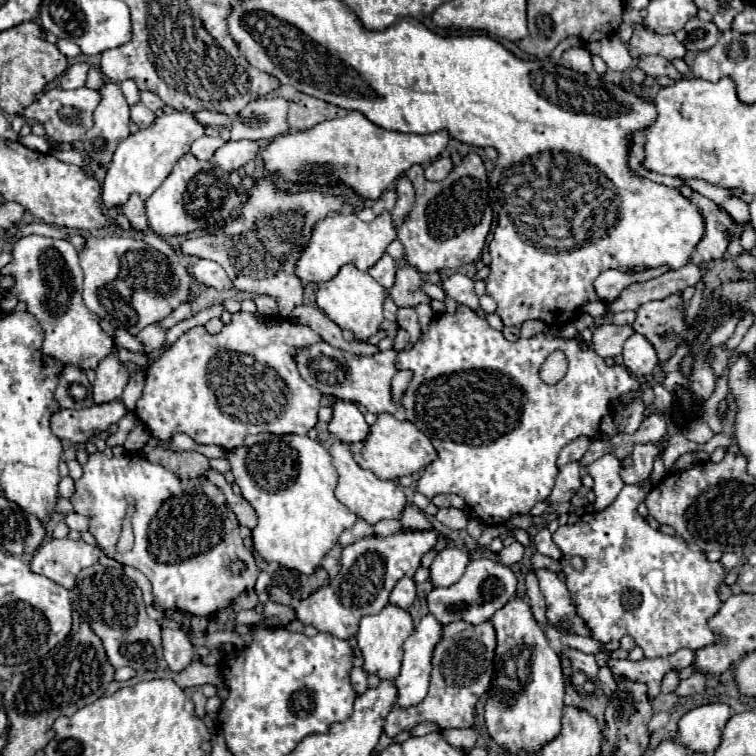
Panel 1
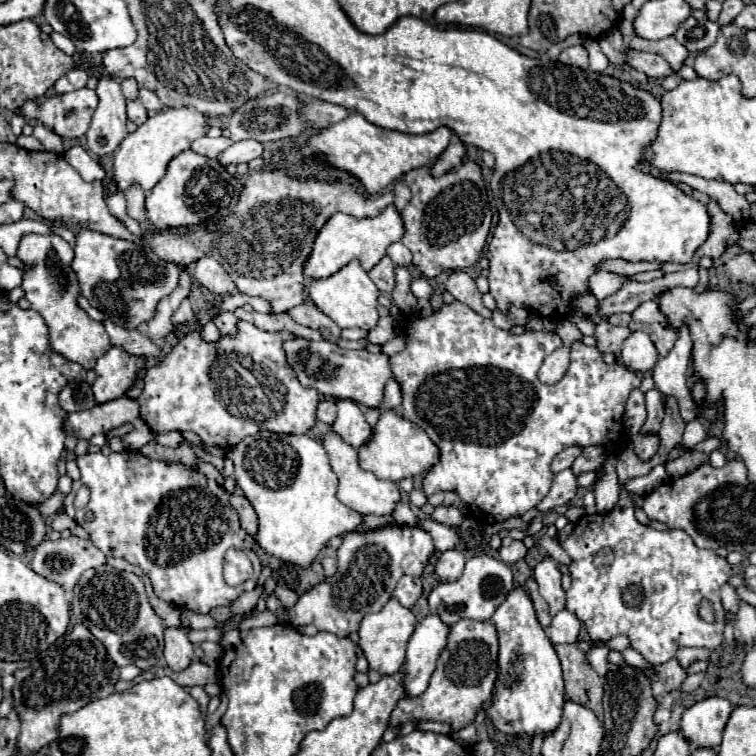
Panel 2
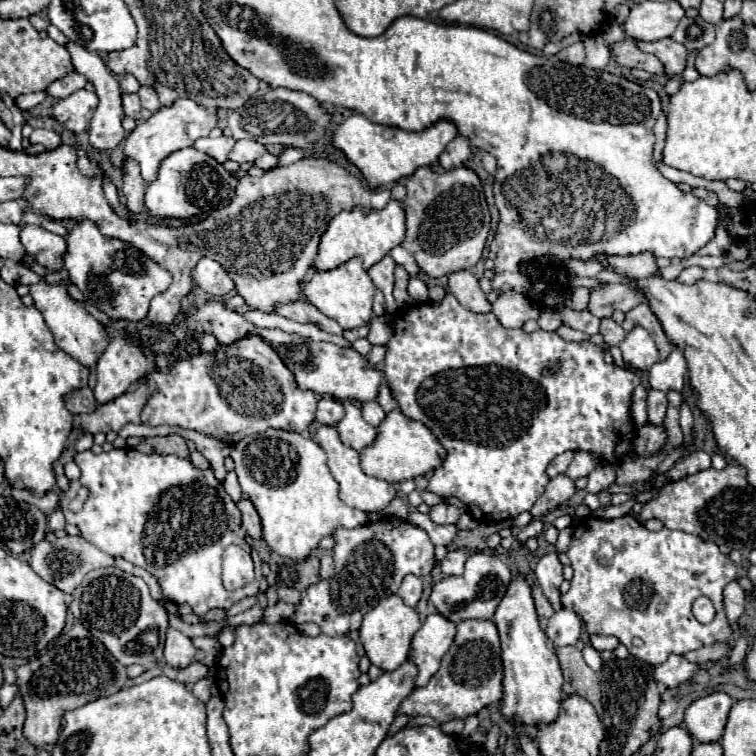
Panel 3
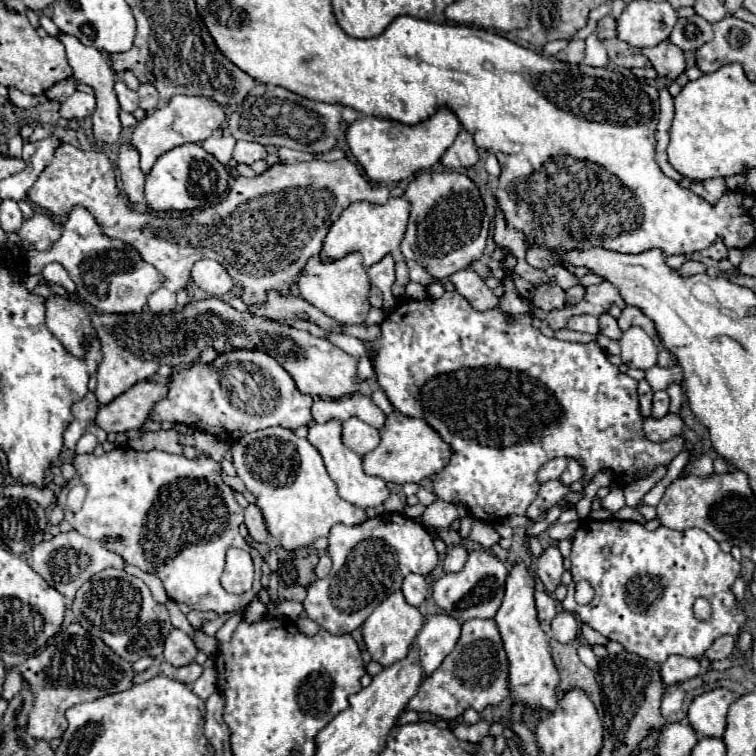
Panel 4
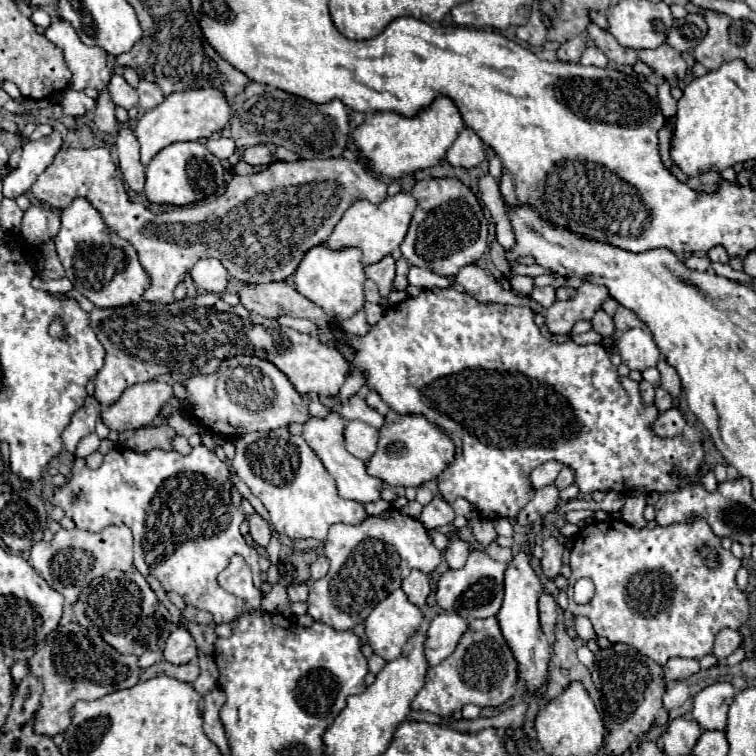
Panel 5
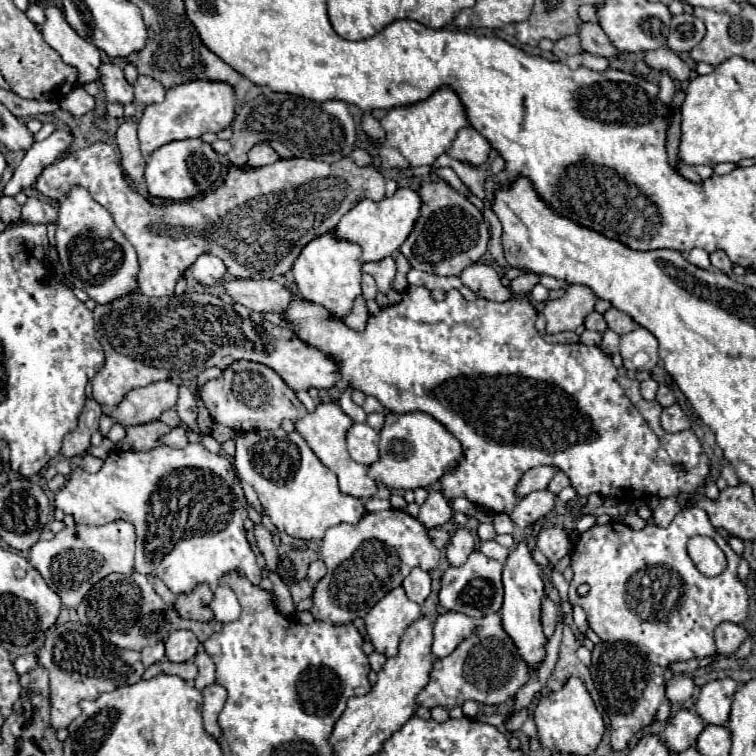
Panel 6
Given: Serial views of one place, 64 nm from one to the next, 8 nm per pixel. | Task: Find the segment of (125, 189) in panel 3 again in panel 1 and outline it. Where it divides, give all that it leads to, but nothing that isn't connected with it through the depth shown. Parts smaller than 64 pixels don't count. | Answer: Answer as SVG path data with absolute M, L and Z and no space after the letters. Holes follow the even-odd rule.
M132 196L132 200L128 200L128 204L122 210L126 214L126 218L132 224L132 230L146 230L148 228L148 220L144 214L144 202L138 196Z

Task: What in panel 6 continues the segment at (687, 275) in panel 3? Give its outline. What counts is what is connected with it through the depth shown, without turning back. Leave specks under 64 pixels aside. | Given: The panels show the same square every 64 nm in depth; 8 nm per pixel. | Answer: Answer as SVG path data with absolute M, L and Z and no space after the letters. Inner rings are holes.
M698 248L688 252L688 262L694 264L694 266L698 266L698 268L704 268L704 270L710 270L710 268L712 268L712 266L710 266L710 258L708 258L708 252L698 250Z

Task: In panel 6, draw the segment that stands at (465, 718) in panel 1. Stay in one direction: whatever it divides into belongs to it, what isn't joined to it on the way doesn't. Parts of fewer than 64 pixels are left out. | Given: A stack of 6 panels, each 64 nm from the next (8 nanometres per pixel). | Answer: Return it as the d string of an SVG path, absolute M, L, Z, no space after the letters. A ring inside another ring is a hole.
M492 614L476 620L476 630L450 656L434 662L434 668L430 672L430 682L416 696L416 704L428 710L432 710L434 706L444 706L446 710L452 710L454 706L462 706L466 700L474 700L480 704L504 704L506 700L514 698L514 694L528 682L528 678L530 678L530 668L524 664L524 660L520 660L516 646L504 632L500 614Z

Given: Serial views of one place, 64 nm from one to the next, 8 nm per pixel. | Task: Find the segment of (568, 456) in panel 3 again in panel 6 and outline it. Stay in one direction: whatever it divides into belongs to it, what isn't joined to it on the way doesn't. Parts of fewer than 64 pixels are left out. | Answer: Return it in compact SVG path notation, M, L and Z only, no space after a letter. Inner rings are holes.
M538 466L538 468L532 468L528 470L520 484L518 484L518 492L522 496L530 494L530 492L536 492L536 490L544 490L548 486L548 482L552 480L552 476L556 474L556 468L554 466Z

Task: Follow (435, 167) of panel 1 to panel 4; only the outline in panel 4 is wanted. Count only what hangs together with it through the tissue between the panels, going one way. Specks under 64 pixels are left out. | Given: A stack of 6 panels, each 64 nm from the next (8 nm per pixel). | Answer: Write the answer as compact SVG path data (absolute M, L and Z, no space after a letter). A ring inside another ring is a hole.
M462 130L454 144L444 152L444 156L440 158L440 162L450 168L450 170L462 170L468 168L472 164L478 162L478 148L474 146L474 138L472 134L468 134L466 130Z

